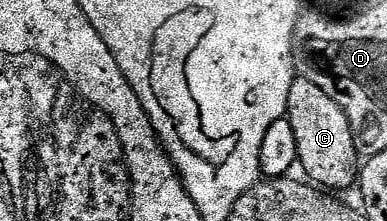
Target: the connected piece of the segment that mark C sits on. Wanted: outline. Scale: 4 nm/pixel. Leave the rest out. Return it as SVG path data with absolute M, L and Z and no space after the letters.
M296 78L293 86L289 86L285 119L293 126L293 134L297 137L298 167L303 168L302 175L312 185L323 190L356 187L361 171L361 157L355 149L349 118L345 118L345 110L341 110L341 106L337 106L337 102L333 102L333 98L321 90L321 86Z

